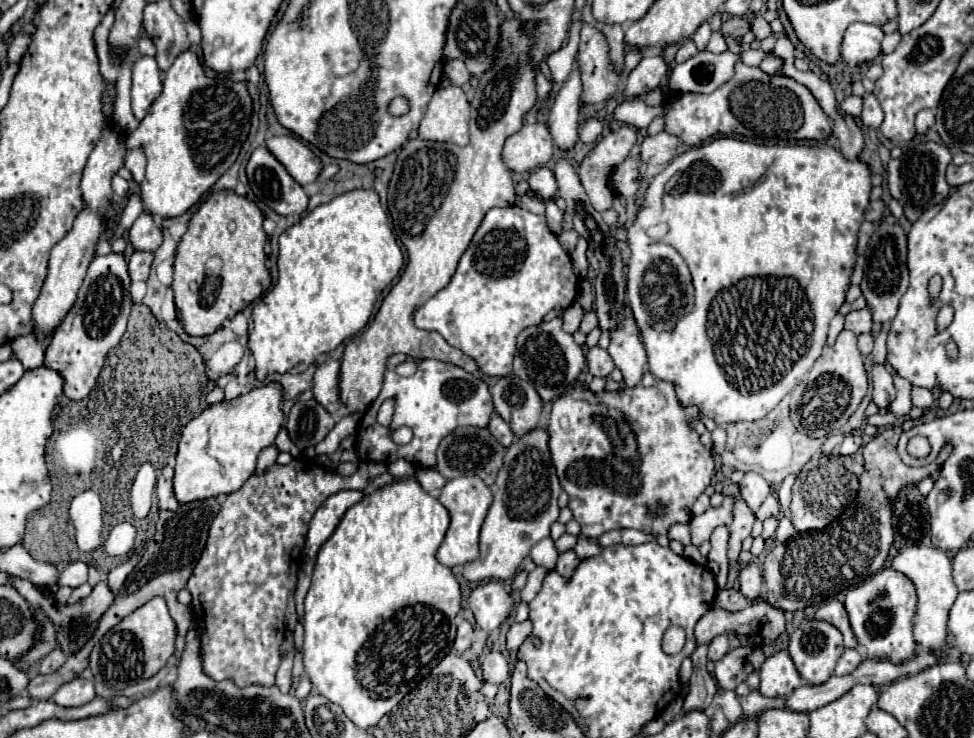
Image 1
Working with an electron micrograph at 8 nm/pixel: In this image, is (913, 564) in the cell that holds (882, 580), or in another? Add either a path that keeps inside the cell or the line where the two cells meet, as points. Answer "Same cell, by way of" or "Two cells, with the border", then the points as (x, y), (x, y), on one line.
Two cells, with the border (890, 568), (903, 573), (915, 586), (917, 604), (913, 622), (914, 638), (918, 648)

